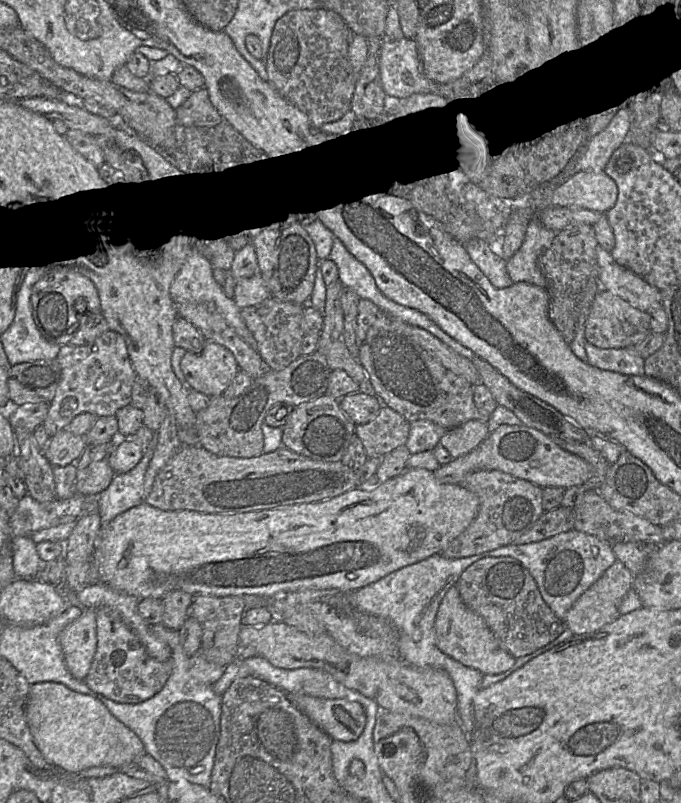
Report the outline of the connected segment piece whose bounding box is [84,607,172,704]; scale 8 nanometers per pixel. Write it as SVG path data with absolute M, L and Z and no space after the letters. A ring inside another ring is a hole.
M100 607L96 613L96 652L89 672L84 679L95 693L118 703L138 704L156 695L172 673L171 661L160 662L150 657L139 637L122 620L119 612L110 607Z

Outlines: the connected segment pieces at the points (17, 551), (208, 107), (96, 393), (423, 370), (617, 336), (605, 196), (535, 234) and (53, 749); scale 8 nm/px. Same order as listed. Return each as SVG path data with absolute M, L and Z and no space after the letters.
M15 536L12 540L13 567L17 578L38 579L38 572L49 562L43 562L37 544L28 537Z
M204 87L193 91L175 111L176 124L183 126L215 127L223 120Z
M109 330L89 345L61 346L56 360L61 366L61 380L43 423L51 437L66 430L72 420L82 413L98 417L115 416L119 409L131 404L132 387L137 374L121 334Z
M360 299L356 327L358 362L363 366L383 406L398 412L408 422L429 420L447 430L470 420L489 423L490 416L474 404L474 385L445 368L400 331L395 326L399 322L402 321L390 317L372 301Z
M601 288L591 305L586 321L586 341L601 349L627 348L643 341L651 332L647 312L632 307L622 298Z
M582 171L557 185L552 192L552 205L576 207L605 214L616 203L615 181L604 171Z
M537 218L529 223L522 245L506 261L509 277L515 283L528 283L546 287L546 279L538 265L538 257L550 247L557 232L545 228Z
M39 682L30 686L26 720L37 748L49 765L69 773L76 774L88 768L101 766L121 768L146 753L138 736L117 720L100 700L73 691L62 683Z

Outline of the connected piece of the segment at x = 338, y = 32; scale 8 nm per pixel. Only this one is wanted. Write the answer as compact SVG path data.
M321 7L291 10L273 27L265 61L267 81L307 116L313 129L334 123L349 111L357 79L347 59L351 35L337 13Z

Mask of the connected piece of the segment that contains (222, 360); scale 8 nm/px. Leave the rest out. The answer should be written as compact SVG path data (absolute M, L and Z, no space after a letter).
M207 342L200 353L187 351L181 360L187 386L207 396L222 395L240 372L230 350Z

